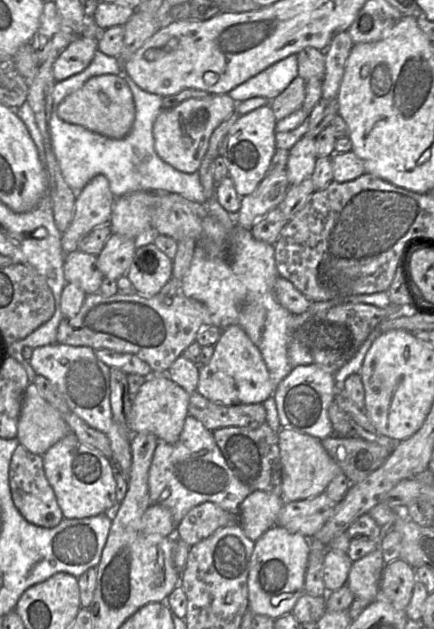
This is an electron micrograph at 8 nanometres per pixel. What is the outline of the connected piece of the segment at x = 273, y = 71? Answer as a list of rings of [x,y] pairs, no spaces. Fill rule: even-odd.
[[[292,54],[251,77],[227,94],[237,104],[253,97],[275,99],[297,76],[297,55]]]

